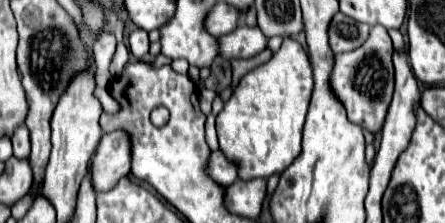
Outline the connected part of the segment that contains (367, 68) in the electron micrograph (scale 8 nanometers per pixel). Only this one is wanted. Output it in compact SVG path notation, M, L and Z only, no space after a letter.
M373 26L367 42L363 42L359 48L333 56L333 70L329 78L331 90L335 98L345 106L349 120L363 130L369 130L371 134L377 134L383 128L387 108L391 104L395 86L395 70L391 56L393 44L383 26Z

